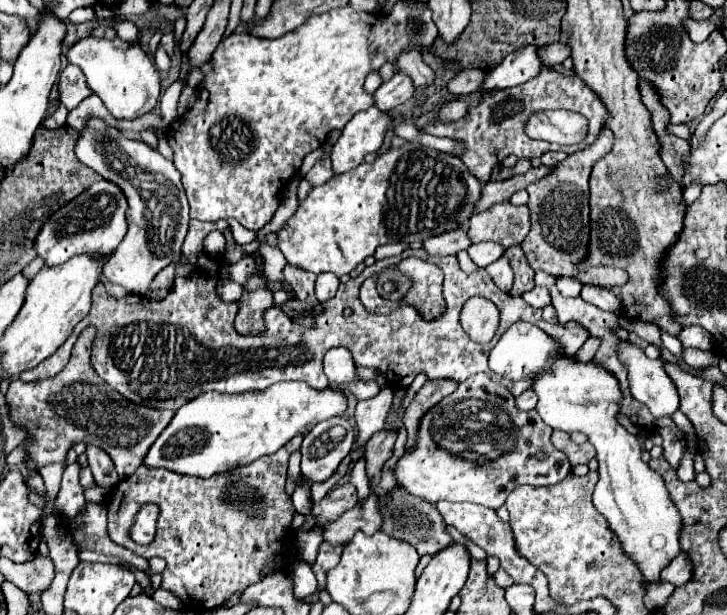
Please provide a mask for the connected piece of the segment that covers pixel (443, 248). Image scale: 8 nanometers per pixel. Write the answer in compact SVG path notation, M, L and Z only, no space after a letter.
M456 228L452 232L444 232L440 236L432 236L428 240L424 240L424 250L430 256L448 256L448 254L456 254L460 250L466 250L472 244L472 240L468 238L464 228Z

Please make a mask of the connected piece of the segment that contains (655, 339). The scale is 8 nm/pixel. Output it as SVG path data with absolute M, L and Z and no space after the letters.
M618 316L618 324L620 324L620 328L624 328L624 330L628 330L628 332L634 332L634 334L638 334L640 338L648 340L650 344L662 348L662 344L660 344L660 334L658 334L658 326L656 326L656 324L640 322L640 320L628 320L626 316Z

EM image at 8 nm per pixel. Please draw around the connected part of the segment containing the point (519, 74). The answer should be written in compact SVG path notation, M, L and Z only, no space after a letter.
M520 48L520 52L512 52L508 60L502 60L496 68L492 68L484 80L482 80L482 90L498 90L498 88L510 88L524 84L536 72L540 72L542 62L536 54L538 48Z

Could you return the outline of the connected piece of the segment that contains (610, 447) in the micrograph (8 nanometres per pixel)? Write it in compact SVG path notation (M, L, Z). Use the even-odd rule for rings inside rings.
M516 322L512 324L502 338L496 342L496 346L490 352L490 370L494 374L504 374L510 380L522 380L528 374L536 374L536 380L532 384L532 388L538 394L538 414L542 416L542 420L554 428L554 430L562 430L562 432L584 432L588 436L588 440L594 444L596 448L596 458L598 458L598 474L600 480L594 488L592 494L592 504L594 508L606 518L608 528L616 534L616 538L620 540L620 548L622 554L626 554L640 570L640 574L649 582L660 579L660 572L680 554L680 532L682 532L682 516L678 512L678 508L674 506L664 480L660 474L656 474L644 460L642 460L642 448L636 436L628 434L624 430L624 426L618 424L616 414L620 410L620 386L616 384L616 378L610 372L604 372L604 368L600 368L594 362L588 364L580 364L574 358L558 358L556 356L556 342L546 336L540 328L528 324L528 322Z

